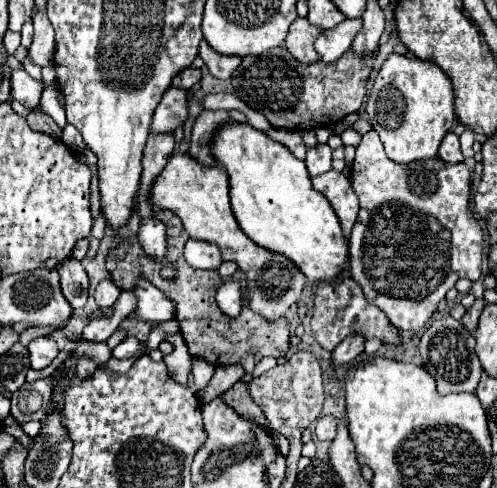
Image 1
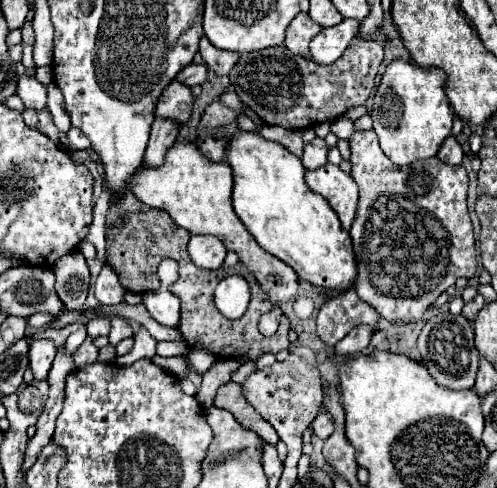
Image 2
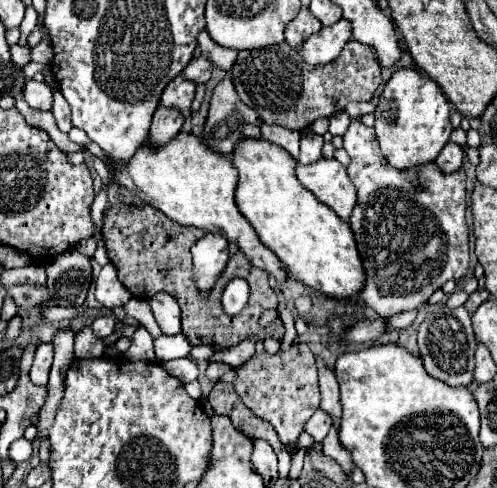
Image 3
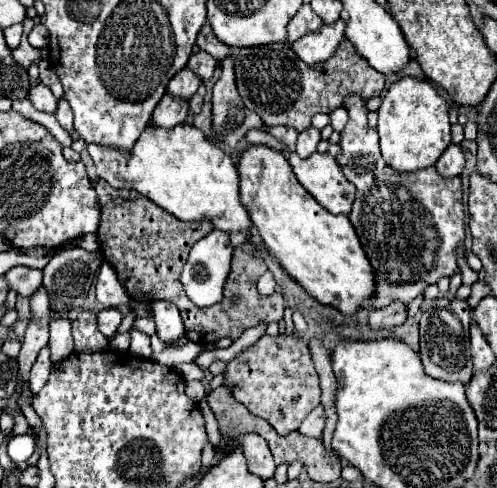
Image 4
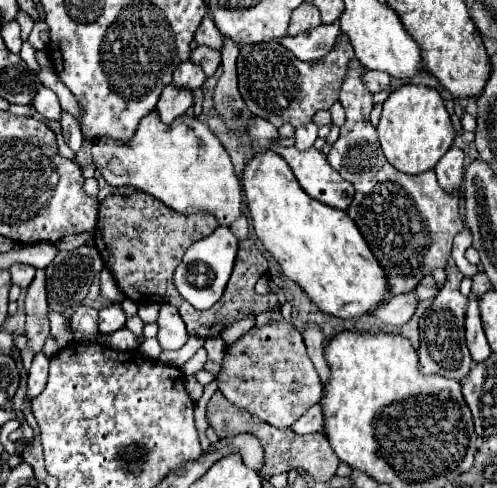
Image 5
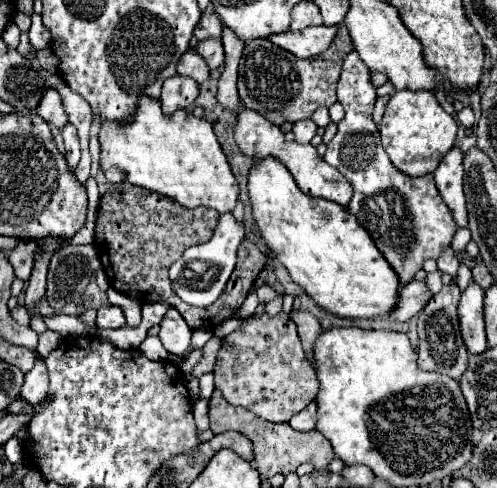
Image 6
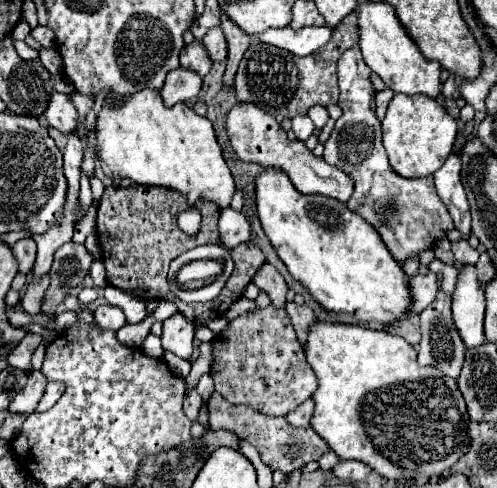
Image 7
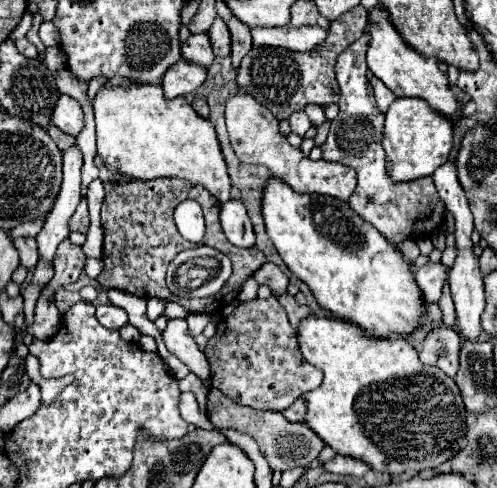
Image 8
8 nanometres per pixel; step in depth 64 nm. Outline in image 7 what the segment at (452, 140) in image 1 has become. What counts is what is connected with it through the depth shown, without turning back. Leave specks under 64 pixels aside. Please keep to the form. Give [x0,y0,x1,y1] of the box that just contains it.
[434,152,470,238]

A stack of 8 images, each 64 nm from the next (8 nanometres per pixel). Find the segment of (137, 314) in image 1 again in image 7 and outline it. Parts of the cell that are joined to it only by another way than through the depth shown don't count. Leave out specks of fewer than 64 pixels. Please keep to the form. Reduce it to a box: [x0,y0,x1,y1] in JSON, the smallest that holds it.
[162,312,194,360]

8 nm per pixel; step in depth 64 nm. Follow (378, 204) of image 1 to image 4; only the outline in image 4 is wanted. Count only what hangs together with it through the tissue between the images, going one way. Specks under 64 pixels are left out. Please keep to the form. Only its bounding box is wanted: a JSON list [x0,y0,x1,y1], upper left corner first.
[336,96,466,308]

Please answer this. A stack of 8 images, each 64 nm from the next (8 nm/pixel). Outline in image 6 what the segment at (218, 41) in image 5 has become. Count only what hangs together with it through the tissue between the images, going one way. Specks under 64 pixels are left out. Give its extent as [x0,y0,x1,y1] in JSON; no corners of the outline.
[194,4,222,40]

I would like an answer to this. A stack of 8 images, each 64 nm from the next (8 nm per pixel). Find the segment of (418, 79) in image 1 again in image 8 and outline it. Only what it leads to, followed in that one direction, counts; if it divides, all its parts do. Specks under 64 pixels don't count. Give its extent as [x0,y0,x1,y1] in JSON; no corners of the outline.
[382,98,454,182]

